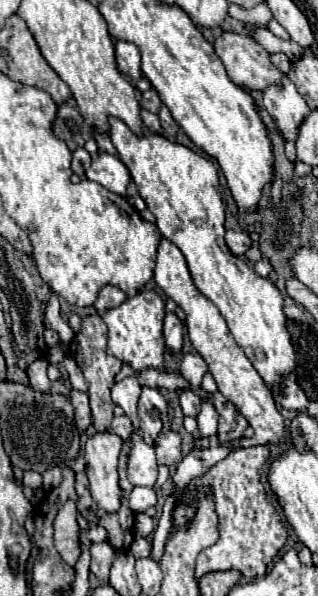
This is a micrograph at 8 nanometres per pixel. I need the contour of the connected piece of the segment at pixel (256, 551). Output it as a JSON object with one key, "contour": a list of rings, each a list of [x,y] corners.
{"contour":[[[265,445],[239,449],[237,453],[231,453],[227,459],[211,467],[203,477],[195,479],[205,481],[205,485],[213,485],[213,499],[219,515],[219,541],[199,555],[195,577],[225,569],[237,569],[247,579],[263,577],[267,565],[285,545],[289,537],[287,527],[283,525],[281,515],[269,501],[269,495],[261,483],[261,471],[267,459],[269,447]]]}

